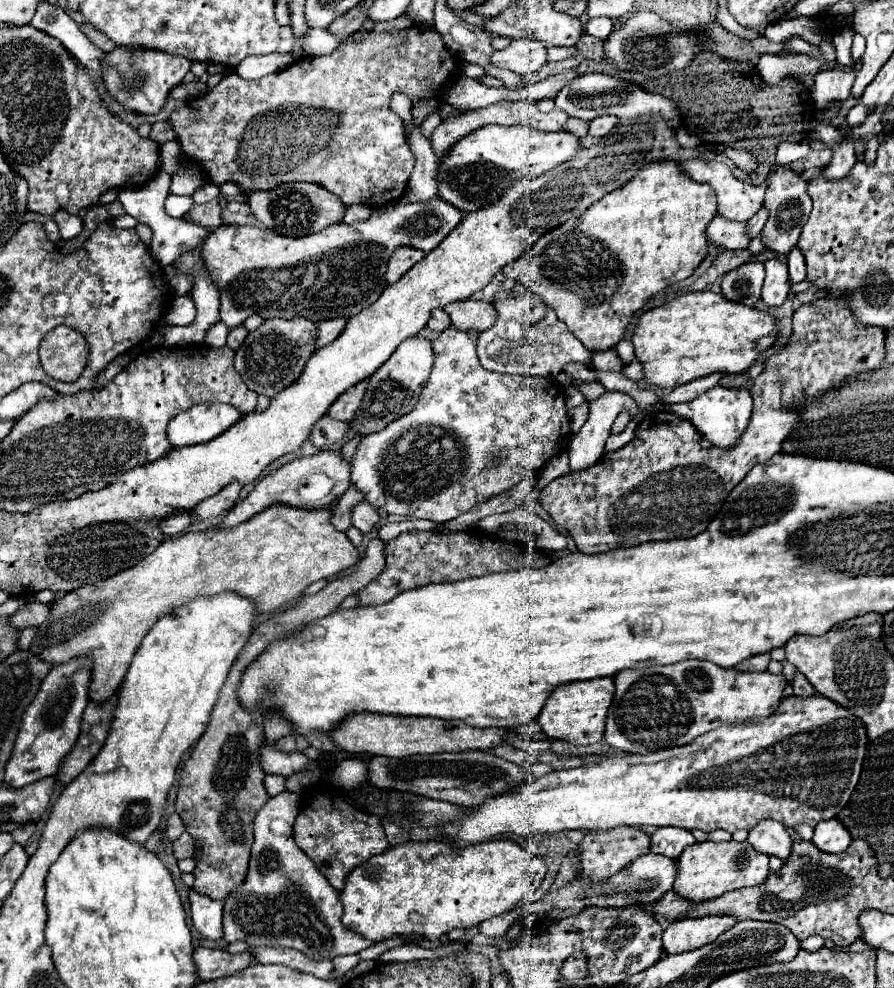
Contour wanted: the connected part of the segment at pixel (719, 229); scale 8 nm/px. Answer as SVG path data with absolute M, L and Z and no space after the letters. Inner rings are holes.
M714 216L706 226L706 240L724 250L744 250L750 242L750 238L744 234L744 228L746 224Z

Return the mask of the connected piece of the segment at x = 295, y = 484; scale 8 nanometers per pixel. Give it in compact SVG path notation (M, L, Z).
M320 450L320 452L312 454L312 456L296 458L296 460L288 462L288 464L284 464L282 468L278 468L276 472L266 474L254 486L254 490L228 512L228 516L224 518L224 522L220 526L222 528L238 526L238 524L246 522L248 518L252 518L254 514L258 514L260 510L268 508L270 504L278 504L278 502L288 504L288 506L296 506L296 508L330 506L350 488L350 484L352 484L350 468L352 468L352 462L346 460L340 450Z

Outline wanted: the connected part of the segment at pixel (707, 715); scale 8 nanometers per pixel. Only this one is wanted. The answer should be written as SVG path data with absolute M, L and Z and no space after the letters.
M706 660L646 666L616 674L616 694L606 718L604 740L622 752L646 754L684 746L722 724L758 720L776 710L786 678L770 672L738 672Z

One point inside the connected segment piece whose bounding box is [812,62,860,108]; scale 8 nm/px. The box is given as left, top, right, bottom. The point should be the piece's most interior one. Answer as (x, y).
(831, 85)

